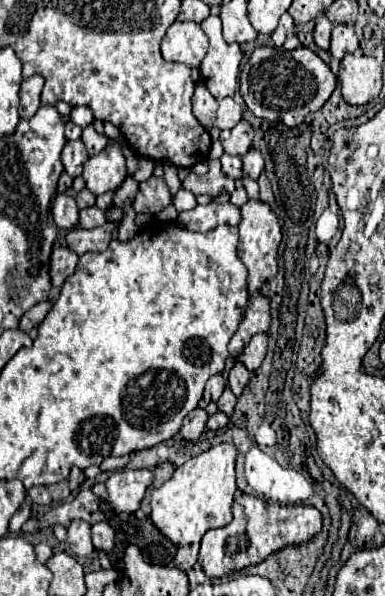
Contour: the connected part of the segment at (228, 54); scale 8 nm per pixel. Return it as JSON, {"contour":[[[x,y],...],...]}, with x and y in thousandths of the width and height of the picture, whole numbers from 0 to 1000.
{"contour":[[[540,27],[519,44],[530,57],[545,64],[540,91],[519,107],[519,124],[545,158],[571,171],[590,161],[605,163],[621,149],[618,128],[629,84],[618,74],[582,70],[569,29]]]}

